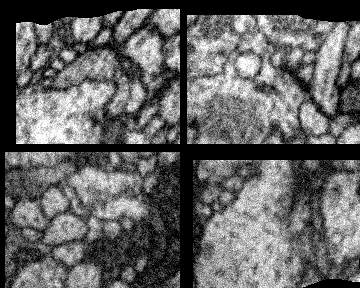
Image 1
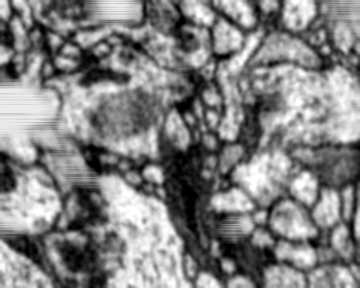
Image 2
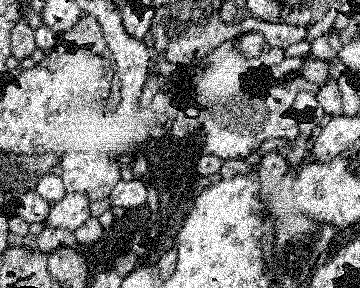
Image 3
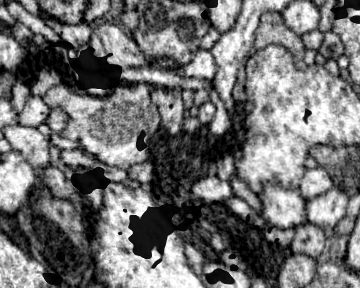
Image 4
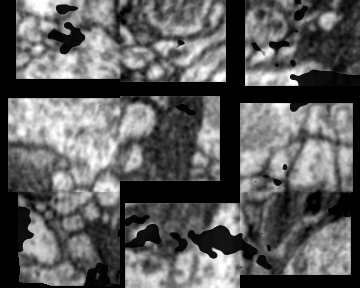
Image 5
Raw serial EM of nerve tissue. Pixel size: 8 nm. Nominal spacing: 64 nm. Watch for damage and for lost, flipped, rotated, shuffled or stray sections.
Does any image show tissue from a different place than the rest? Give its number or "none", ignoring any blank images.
none

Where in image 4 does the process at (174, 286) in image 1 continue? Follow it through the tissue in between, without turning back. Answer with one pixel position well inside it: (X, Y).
(197, 259)

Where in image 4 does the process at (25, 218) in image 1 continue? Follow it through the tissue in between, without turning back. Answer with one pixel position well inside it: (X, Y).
(331, 210)

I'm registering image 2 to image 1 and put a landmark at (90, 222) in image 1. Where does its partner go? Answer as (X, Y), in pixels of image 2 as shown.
(270, 219)

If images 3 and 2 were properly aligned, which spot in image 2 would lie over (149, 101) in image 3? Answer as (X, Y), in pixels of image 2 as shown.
(208, 100)

